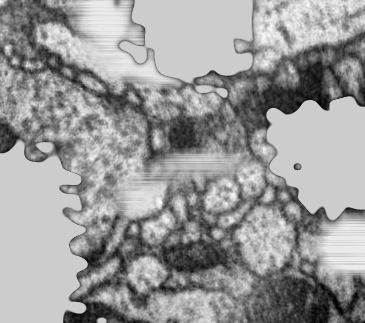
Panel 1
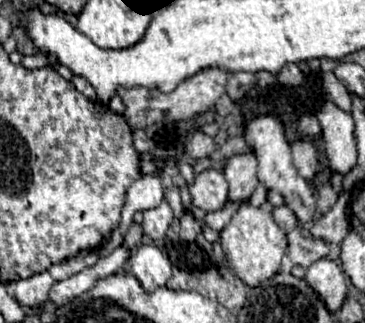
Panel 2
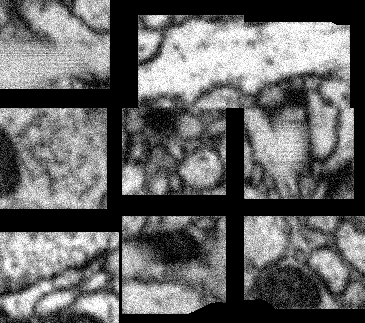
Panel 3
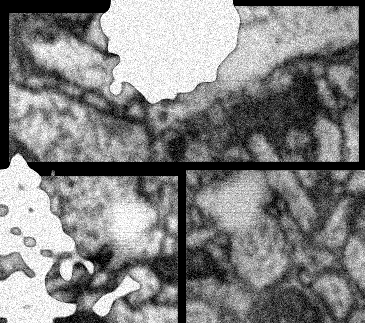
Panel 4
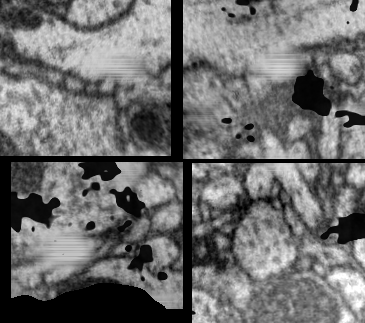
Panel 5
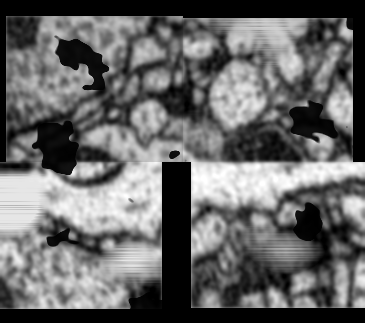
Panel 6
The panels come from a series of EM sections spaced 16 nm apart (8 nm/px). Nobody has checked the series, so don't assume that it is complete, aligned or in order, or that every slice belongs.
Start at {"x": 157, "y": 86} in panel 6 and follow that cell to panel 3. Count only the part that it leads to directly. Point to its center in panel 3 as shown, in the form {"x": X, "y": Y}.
{"x": 129, "y": 223}

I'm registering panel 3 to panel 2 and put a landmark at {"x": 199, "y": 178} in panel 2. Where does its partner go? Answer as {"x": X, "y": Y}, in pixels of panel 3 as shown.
{"x": 193, "y": 158}

